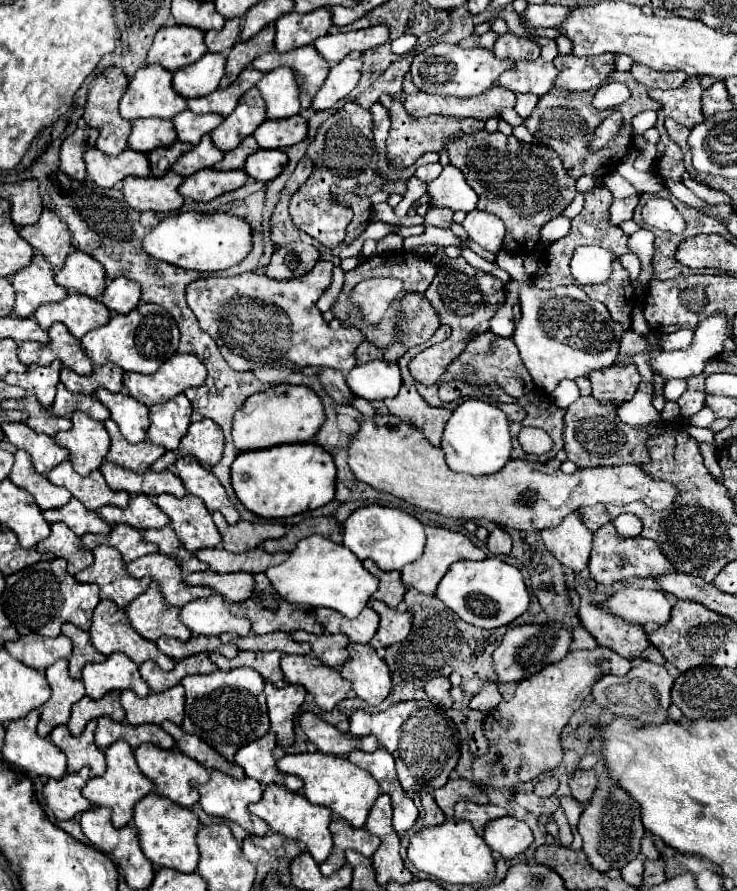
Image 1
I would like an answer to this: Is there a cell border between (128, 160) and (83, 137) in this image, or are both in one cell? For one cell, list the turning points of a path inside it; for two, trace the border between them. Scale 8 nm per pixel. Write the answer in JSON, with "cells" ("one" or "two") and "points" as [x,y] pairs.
{"cells":"two","points":[[88,178],[83,155],[84,152],[87,152],[90,148],[95,147]]}

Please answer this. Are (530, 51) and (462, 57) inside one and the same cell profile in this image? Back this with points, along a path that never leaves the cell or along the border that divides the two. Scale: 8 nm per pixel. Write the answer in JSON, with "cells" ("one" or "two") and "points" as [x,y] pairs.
{"cells":"two","points":[[492,49],[492,52],[494,52],[494,54],[498,58],[510,59],[513,60],[515,63]]}

